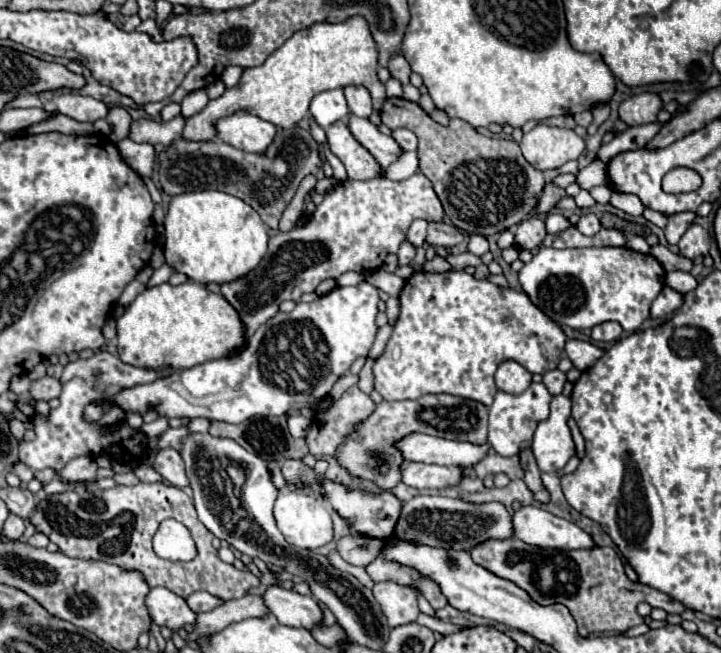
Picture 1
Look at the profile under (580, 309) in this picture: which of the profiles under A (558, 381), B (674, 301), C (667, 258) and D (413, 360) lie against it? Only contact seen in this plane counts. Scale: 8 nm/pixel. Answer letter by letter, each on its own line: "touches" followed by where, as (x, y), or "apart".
A: apart
B: touches (652, 301)
C: touches (658, 261)
D: touches (540, 308)

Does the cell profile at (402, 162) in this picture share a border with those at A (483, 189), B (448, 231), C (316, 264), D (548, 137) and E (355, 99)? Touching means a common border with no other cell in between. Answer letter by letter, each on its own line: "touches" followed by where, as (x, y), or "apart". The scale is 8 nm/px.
A: touches (418, 160)
B: apart
C: touches (398, 180)
D: apart
E: apart

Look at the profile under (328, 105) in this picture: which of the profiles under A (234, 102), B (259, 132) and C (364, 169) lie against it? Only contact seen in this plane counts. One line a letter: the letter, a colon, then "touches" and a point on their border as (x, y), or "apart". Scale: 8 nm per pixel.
A: touches (319, 93)
B: apart
C: touches (334, 122)

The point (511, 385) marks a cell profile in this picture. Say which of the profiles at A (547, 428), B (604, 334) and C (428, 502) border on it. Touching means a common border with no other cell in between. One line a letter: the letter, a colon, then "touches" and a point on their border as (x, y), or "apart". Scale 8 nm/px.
A: apart
B: apart
C: apart

